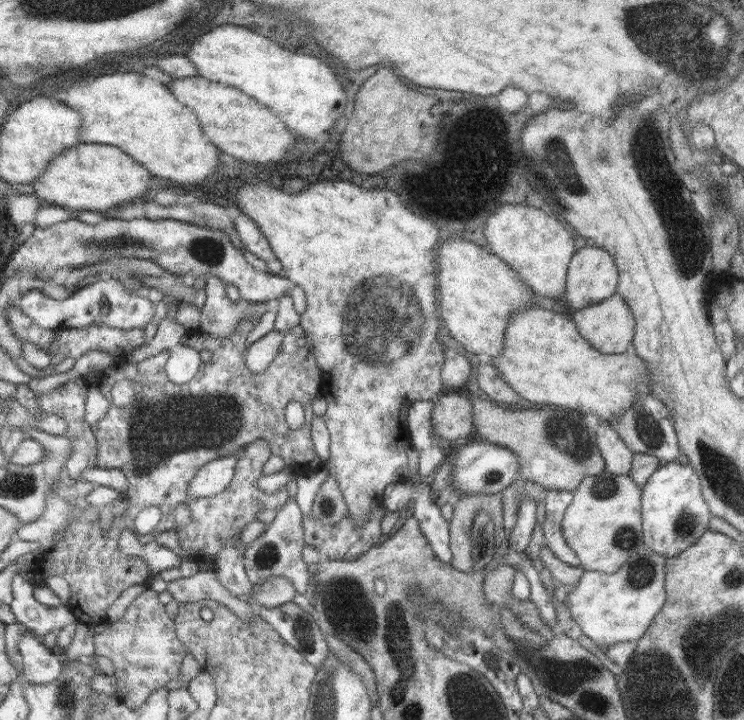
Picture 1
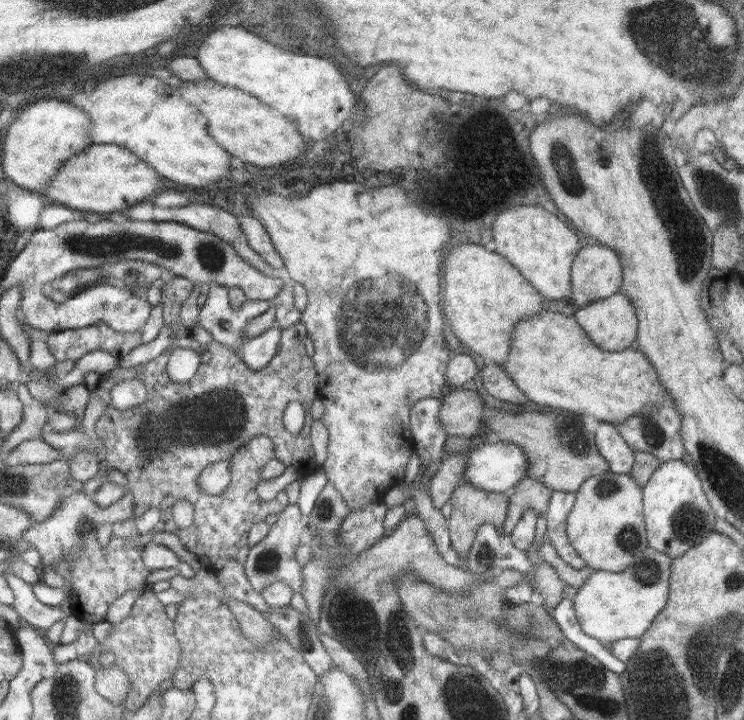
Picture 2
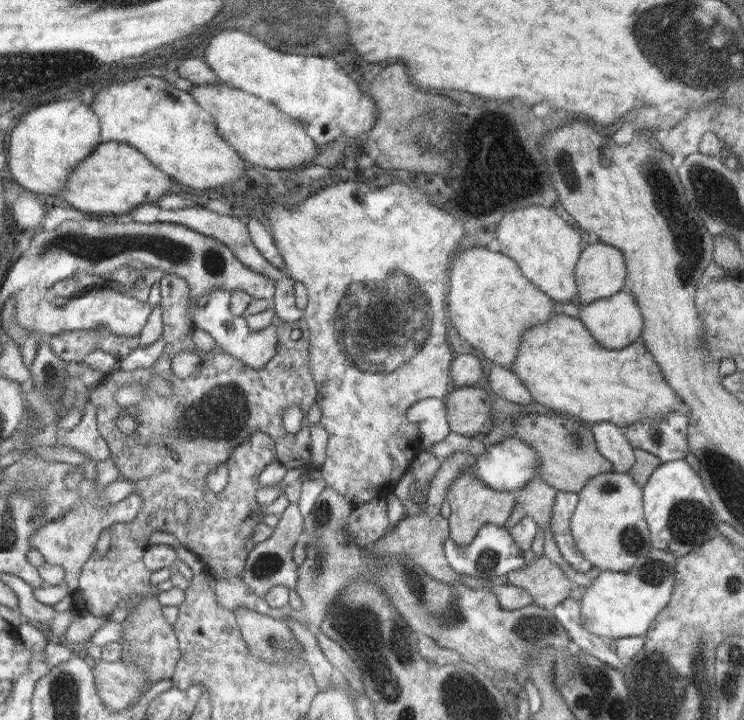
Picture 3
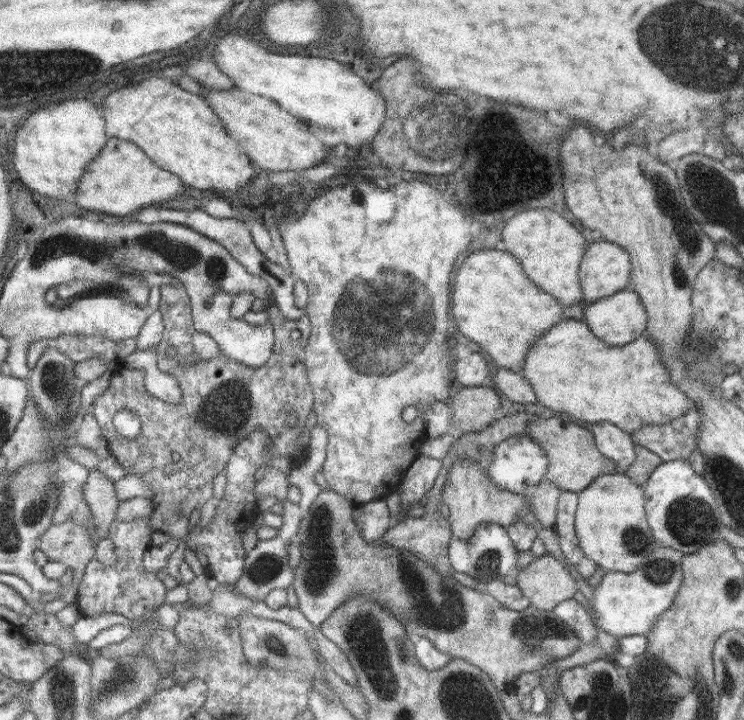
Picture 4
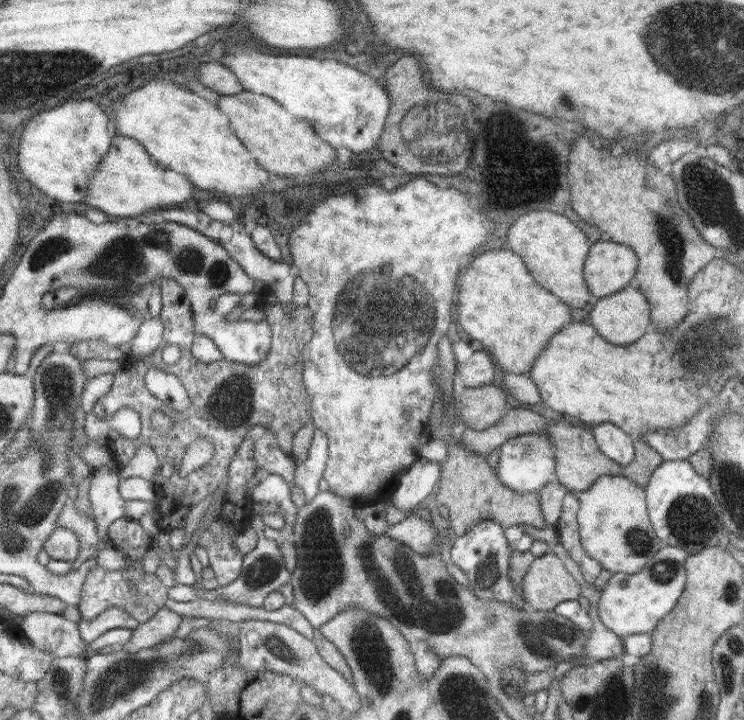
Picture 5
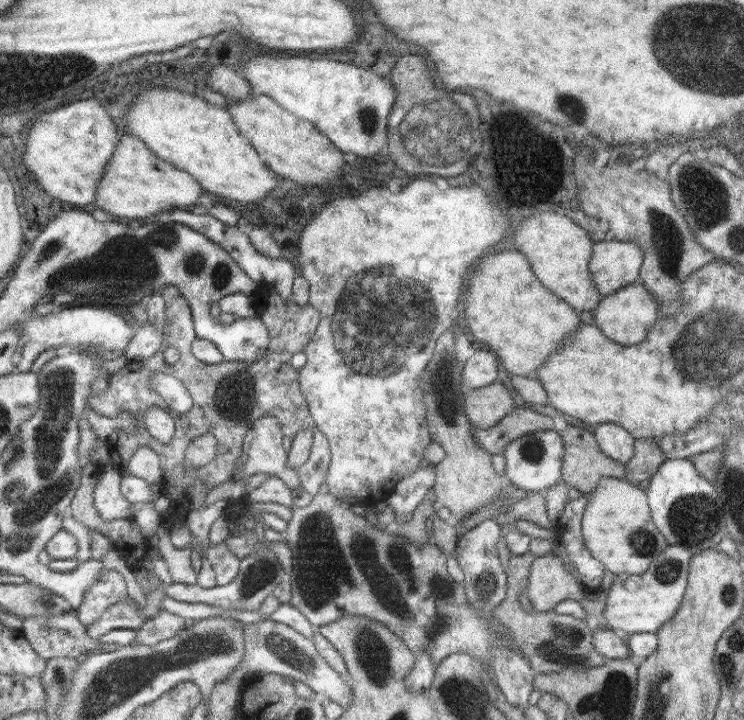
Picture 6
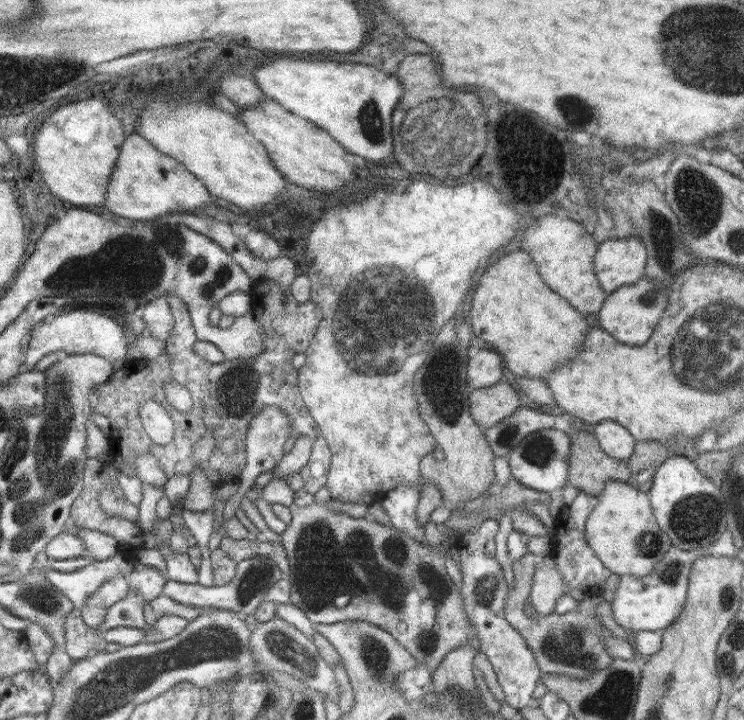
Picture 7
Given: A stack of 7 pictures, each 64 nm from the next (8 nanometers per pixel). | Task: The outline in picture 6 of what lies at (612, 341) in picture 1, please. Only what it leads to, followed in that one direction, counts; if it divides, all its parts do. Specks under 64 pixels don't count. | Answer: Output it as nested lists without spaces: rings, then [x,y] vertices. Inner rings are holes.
[[[633,282],[631,286],[621,288],[611,296],[603,296],[603,300],[593,310],[593,320],[595,320],[593,324],[601,328],[601,332],[609,336],[609,340],[615,340],[617,344],[623,344],[623,346],[631,346],[647,338],[651,328],[657,324],[659,314],[661,314],[661,302],[657,300],[657,296],[653,296],[653,292],[645,288],[645,284]]]

